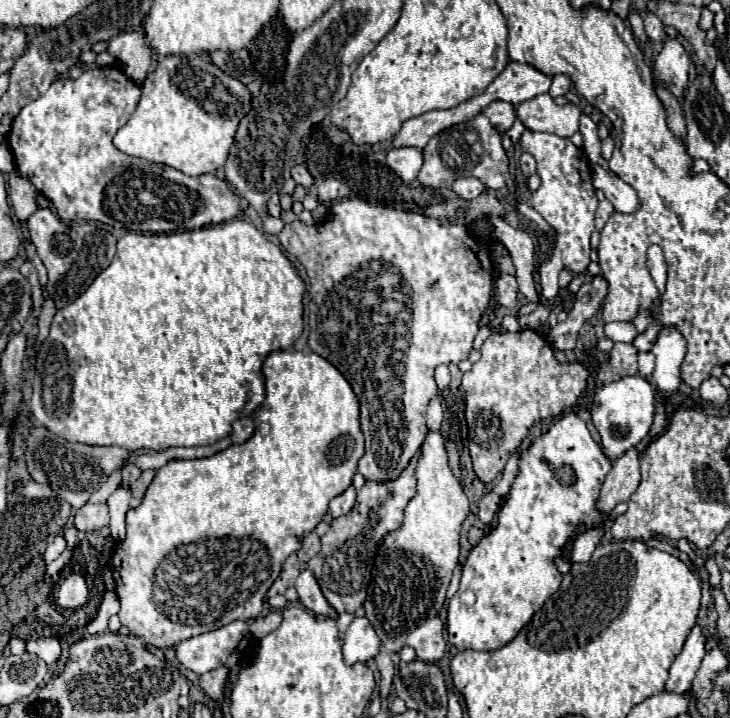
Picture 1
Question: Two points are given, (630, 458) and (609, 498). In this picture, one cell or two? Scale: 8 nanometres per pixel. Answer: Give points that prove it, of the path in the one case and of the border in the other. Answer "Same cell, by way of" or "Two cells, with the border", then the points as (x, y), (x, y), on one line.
Same cell, by way of (619, 477)

